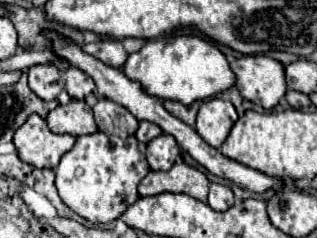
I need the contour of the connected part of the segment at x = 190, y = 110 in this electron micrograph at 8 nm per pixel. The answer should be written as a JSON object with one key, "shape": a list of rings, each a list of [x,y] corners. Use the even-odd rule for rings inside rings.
{"shape":[[[164,100],[164,108],[166,108],[172,116],[180,118],[184,124],[192,126],[192,122],[196,122],[196,112],[198,112],[201,103],[202,102],[197,101],[189,106],[184,106],[184,104],[174,102],[174,100]]]}

